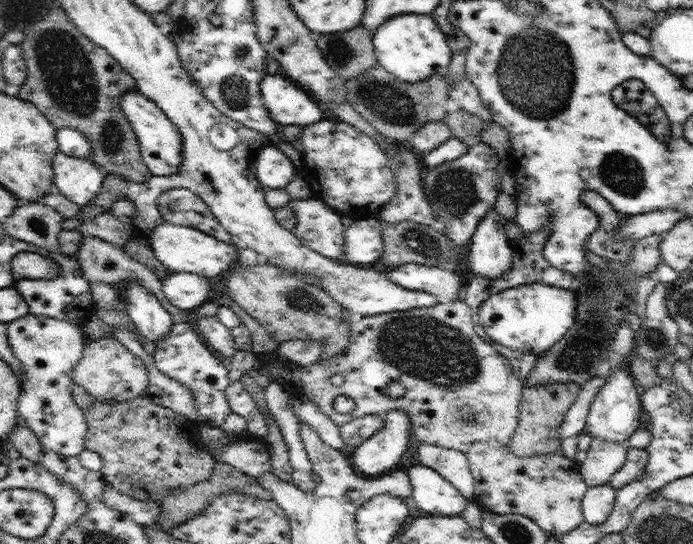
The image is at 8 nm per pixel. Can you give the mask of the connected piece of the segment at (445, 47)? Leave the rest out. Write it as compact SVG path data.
M397 14L381 24L372 34L377 64L404 82L420 82L434 75L446 77L453 52L446 35L428 14Z

